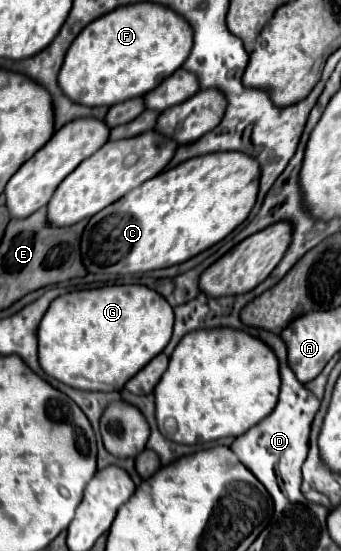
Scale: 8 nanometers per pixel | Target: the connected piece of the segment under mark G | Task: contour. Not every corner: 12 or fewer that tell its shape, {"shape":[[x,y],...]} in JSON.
{"shape":[[144,285],[72,291],[38,327],[46,375],[122,391],[174,313]]}

